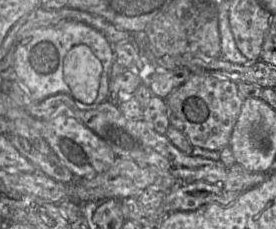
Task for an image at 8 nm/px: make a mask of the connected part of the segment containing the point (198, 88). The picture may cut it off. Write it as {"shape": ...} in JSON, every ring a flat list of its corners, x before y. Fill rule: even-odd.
{"shape":[[195,73,165,98,170,125,181,131,192,146,219,152,229,146,243,100,235,82]]}

